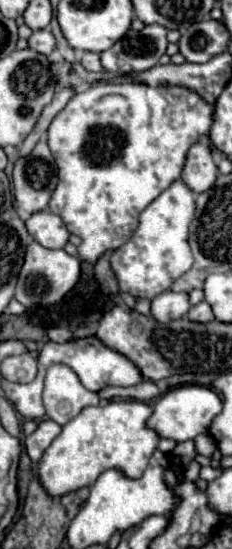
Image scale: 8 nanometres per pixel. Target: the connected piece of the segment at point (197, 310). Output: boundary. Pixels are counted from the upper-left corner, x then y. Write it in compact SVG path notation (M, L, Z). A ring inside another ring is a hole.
M200 302L190 308L188 318L194 322L210 322L210 320L214 320L214 314L212 314L212 308L208 306L208 302Z

